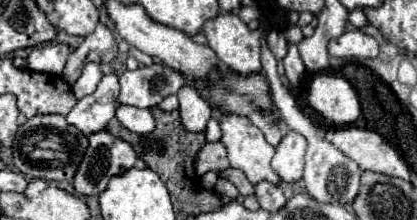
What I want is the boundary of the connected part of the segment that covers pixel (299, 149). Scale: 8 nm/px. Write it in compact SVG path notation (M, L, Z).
M287 132L273 156L273 170L283 182L299 182L303 178L307 142L297 132Z

